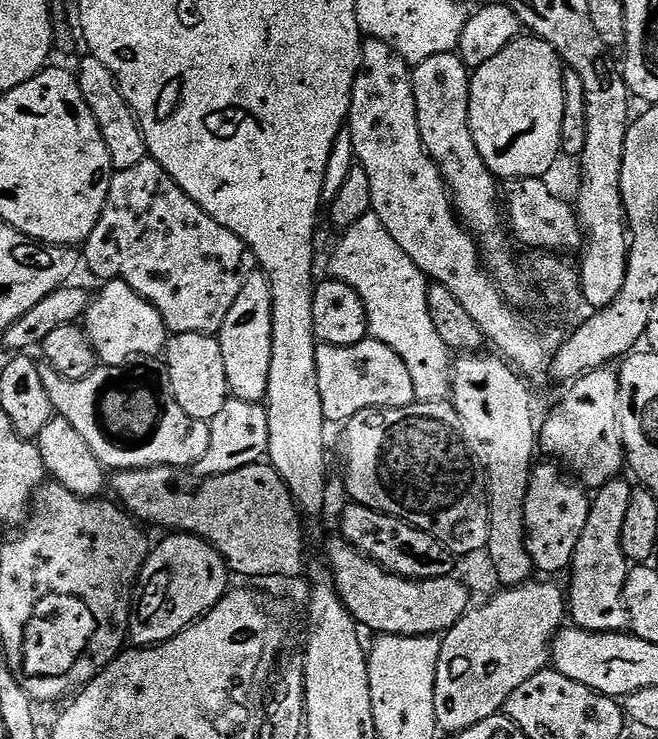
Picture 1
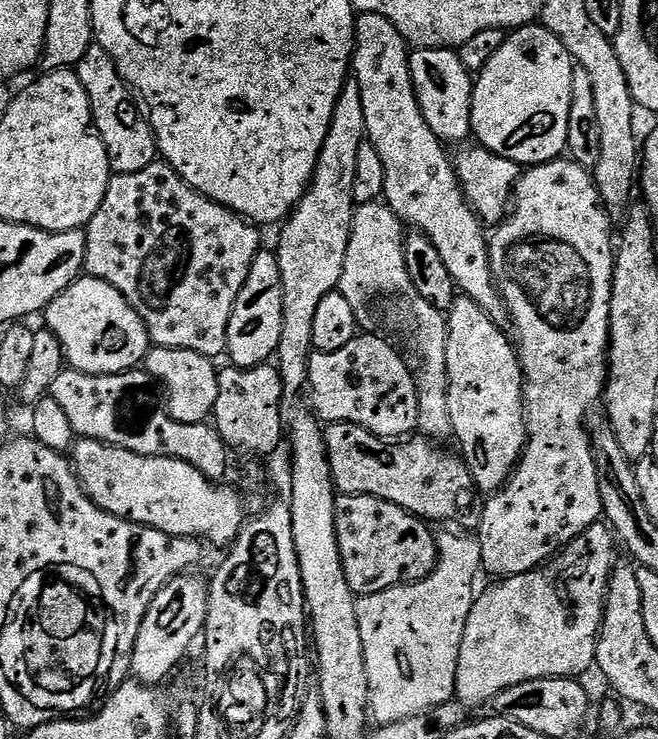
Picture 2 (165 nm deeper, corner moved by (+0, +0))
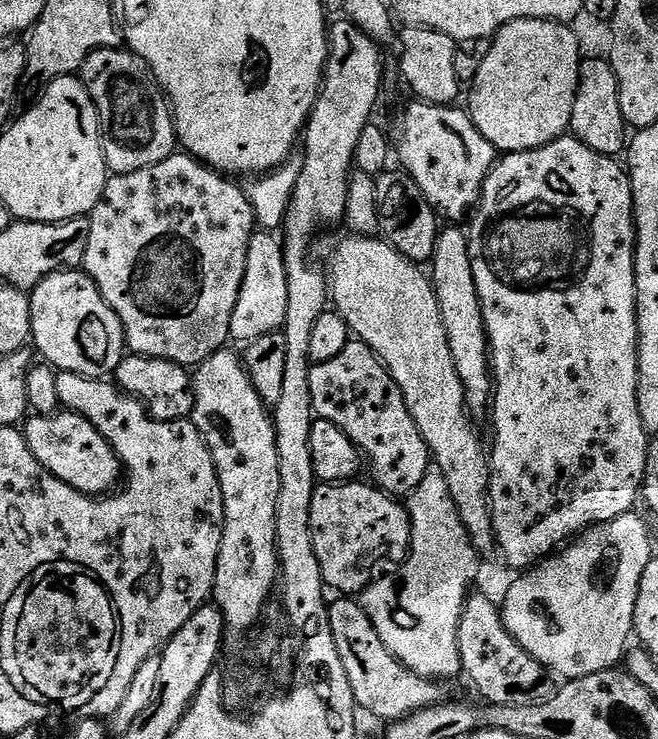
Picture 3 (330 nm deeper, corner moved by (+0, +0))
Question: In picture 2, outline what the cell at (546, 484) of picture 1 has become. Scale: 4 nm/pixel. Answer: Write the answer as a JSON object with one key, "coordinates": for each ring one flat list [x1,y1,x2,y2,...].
{"coordinates":[[571,158,552,160,549,164,531,165,521,175,514,185,514,203,504,217,504,221,495,225,488,241,490,266,496,279,496,289,504,300,504,307,508,309,511,327,516,327,514,343,520,357,520,368,524,372,524,411,528,418,528,444,520,456,520,462,512,472,512,477,504,483,499,492,493,492,483,501,478,512,478,539,482,558,480,559,483,571,489,572,492,578,517,576,533,572,535,568,548,563,574,538,582,535,591,524,597,523,602,516,602,490,600,489,600,475,598,466,594,462,592,439,588,437,586,417,588,411,595,404,599,405,604,399,604,386,608,382,608,327,610,326,610,302,612,301,612,271,616,265,614,259,614,228,608,222,609,213,600,203,600,195,596,189,593,173,577,164]]}

